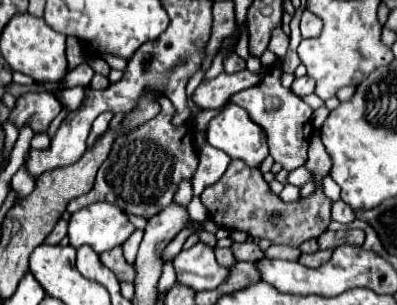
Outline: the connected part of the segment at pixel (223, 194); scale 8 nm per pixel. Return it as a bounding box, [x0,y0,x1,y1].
[200,129,332,247]

